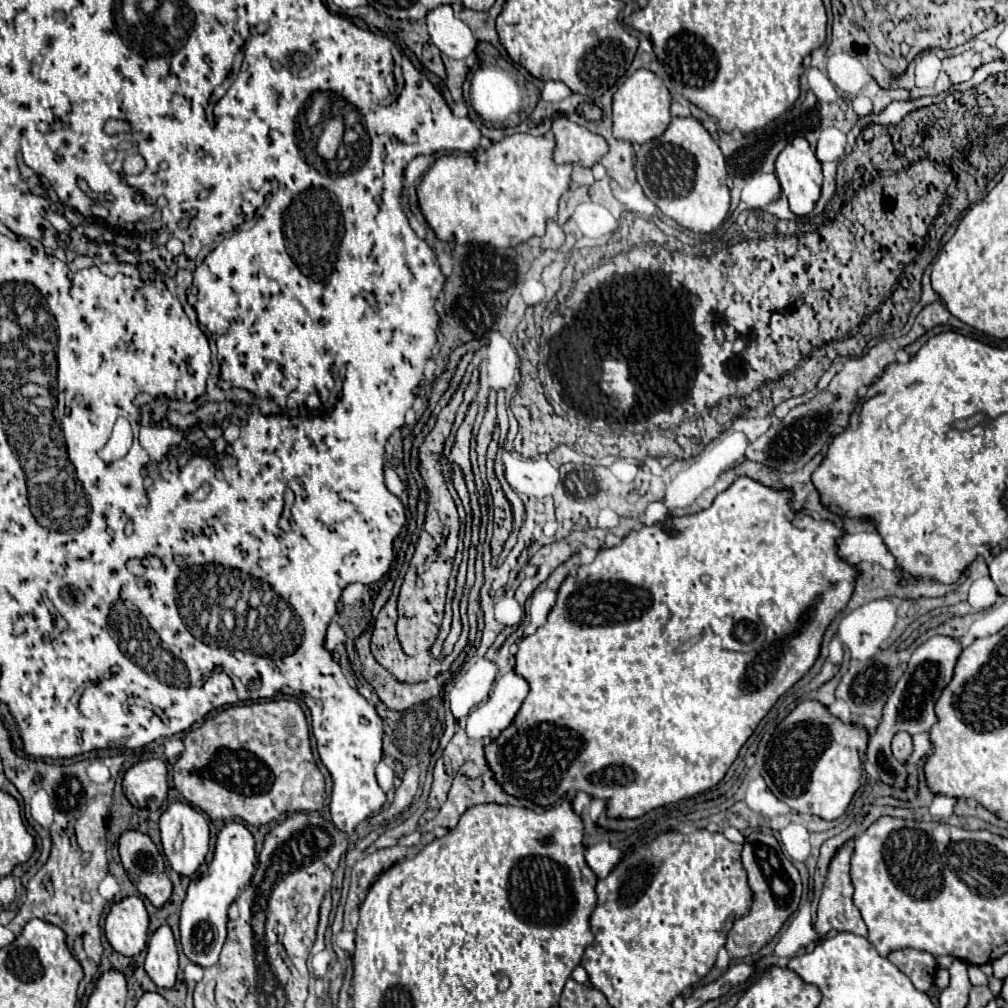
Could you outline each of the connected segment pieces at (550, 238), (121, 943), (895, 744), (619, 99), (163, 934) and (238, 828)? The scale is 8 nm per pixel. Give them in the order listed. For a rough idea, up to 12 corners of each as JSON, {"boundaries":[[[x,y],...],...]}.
{"boundaries":[[[555,221],[547,223],[541,249],[557,251],[565,241],[563,229]],[[139,897],[111,905],[105,937],[123,955],[147,945],[149,915]],[[897,733],[891,750],[897,761],[911,755],[912,737]],[[647,69],[613,95],[613,135],[647,143],[669,127],[671,95]],[[169,925],[149,939],[145,971],[157,987],[173,987],[177,945]],[[229,821],[181,907],[183,953],[215,965],[255,839]]]}

